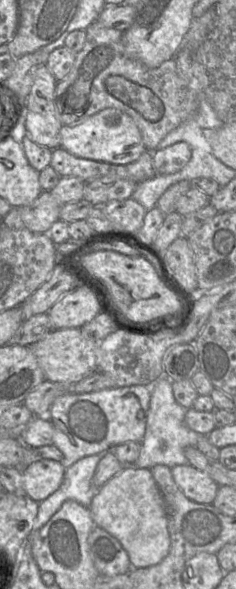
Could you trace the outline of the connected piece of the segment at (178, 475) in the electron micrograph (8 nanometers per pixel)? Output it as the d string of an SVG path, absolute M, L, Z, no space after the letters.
M190 464L176 465L171 468L174 481L184 495L201 504L212 504L219 485L205 472Z

